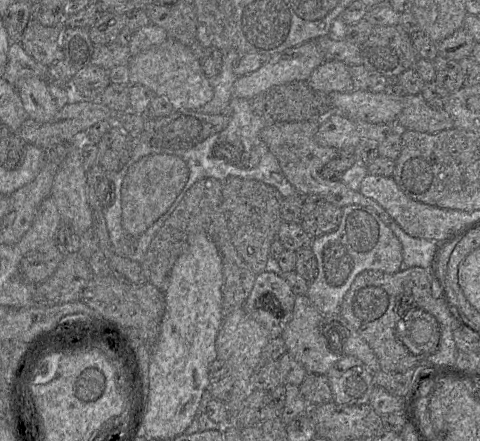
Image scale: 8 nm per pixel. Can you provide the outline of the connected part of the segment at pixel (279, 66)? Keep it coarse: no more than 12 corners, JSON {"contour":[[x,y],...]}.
{"contour":[[315,41],[271,55],[237,78],[232,98],[307,81],[324,57]]}

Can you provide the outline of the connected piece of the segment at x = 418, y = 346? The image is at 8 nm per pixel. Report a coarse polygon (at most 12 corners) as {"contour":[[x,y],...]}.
{"contour":[[417,304],[398,306],[397,337],[413,355],[437,353],[440,327]]}

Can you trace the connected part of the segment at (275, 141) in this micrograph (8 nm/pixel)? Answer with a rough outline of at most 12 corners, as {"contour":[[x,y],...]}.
{"contour":[[319,120],[267,123],[260,138],[302,197],[339,208],[376,201],[321,176],[338,150],[315,141]]}

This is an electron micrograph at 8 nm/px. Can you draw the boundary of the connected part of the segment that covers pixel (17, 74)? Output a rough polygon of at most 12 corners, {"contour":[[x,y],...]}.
{"contour":[[11,42],[3,77],[14,87],[20,79],[53,82],[47,67]]}

